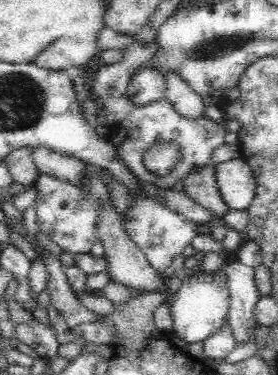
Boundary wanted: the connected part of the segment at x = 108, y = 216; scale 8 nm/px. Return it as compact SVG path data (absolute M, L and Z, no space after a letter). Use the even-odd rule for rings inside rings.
M113 206L103 208L101 220L97 222L95 232L97 232L97 238L101 238L103 244L105 244L105 256L107 256L107 262L109 262L109 274L111 274L113 282L117 282L117 284L121 284L125 288L135 288L141 294L155 292L155 294L163 296L165 300L169 298L169 278L165 278L159 270L155 270L151 266L151 262L147 260L147 256L139 250L139 246L129 238L127 230L121 224L119 214L115 212Z

